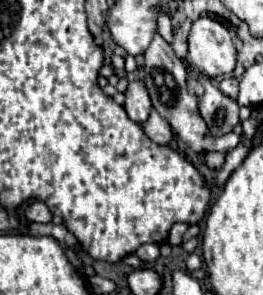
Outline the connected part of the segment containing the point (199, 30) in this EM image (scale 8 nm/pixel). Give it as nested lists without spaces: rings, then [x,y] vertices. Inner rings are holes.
[[[199,17],[193,23],[187,41],[189,41],[187,59],[191,67],[199,69],[203,75],[211,79],[233,73],[237,51],[231,41],[231,33],[223,23],[211,17]]]

